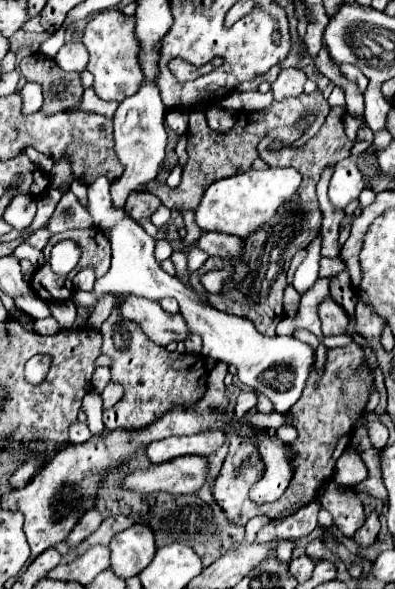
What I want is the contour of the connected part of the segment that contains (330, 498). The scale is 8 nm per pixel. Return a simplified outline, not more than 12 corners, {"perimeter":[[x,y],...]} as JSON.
{"perimeter":[[323,485],[321,507],[333,515],[337,529],[353,537],[365,521],[355,489]]}

